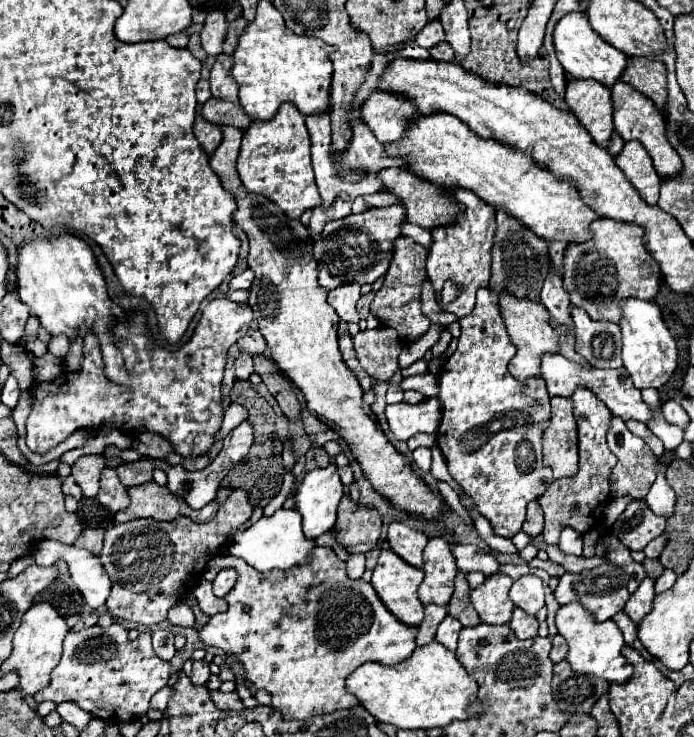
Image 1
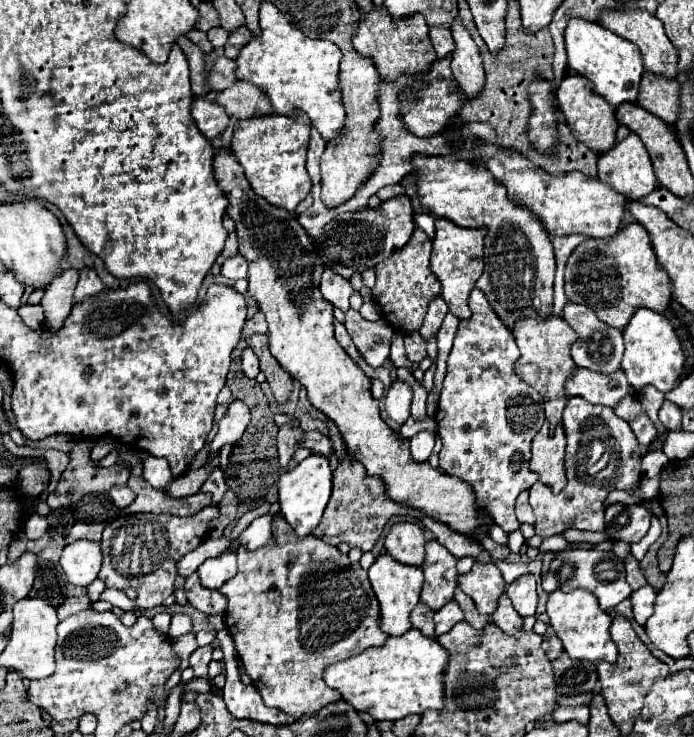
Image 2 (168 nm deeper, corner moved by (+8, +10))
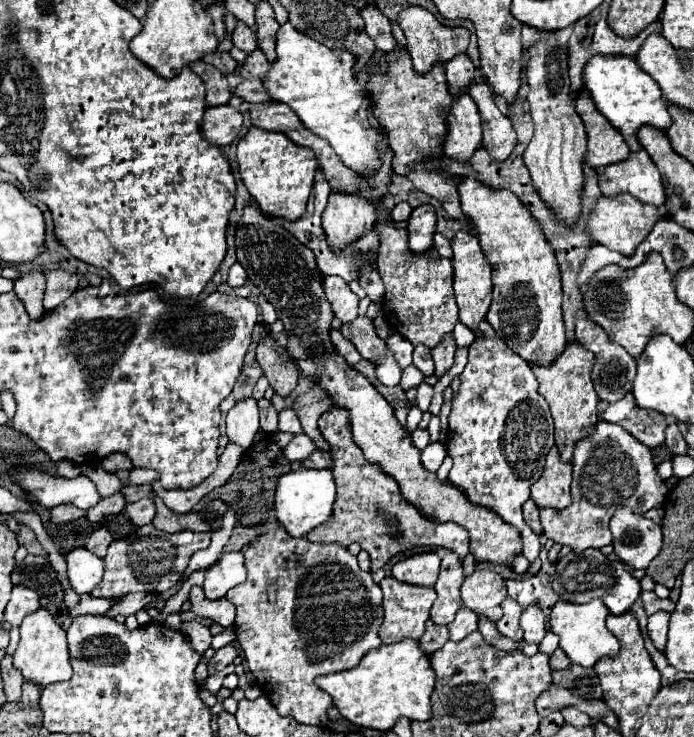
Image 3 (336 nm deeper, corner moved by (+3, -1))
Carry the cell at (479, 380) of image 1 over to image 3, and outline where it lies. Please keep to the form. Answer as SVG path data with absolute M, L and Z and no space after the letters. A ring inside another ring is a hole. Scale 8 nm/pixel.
M483 321L479 329L485 333L483 337L477 337L469 347L469 363L461 375L461 389L453 401L453 409L449 415L447 451L453 459L449 481L459 487L471 503L491 509L505 523L517 527L523 539L523 555L529 559L529 563L533 563L539 557L541 543L531 527L523 521L521 505L529 499L529 487L541 477L545 457L555 445L553 419L547 401L537 391L537 379L531 371L531 365L525 363L517 353L513 353L497 335L489 333L493 329L487 321Z

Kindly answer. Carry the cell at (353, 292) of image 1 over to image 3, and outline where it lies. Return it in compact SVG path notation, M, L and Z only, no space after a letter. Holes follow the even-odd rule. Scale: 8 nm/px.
M337 277L323 279L323 289L335 317L339 317L343 323L349 323L357 317L359 297L349 289L349 285L343 279L337 279Z

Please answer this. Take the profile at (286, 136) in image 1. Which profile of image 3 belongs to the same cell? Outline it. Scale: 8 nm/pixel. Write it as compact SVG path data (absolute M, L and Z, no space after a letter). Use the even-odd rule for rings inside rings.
M251 127L237 145L237 159L241 179L265 215L297 221L305 213L317 173L317 161L311 151L297 147L287 135Z

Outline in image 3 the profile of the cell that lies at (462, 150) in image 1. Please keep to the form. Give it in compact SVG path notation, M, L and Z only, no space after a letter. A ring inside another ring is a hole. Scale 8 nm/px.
M623 193L623 195L617 195L613 199L601 197L597 201L597 207L591 213L587 231L589 231L589 235L593 235L593 239L599 245L605 245L607 249L619 251L619 253L629 257L629 255L635 253L637 245L645 241L645 237L651 233L653 225L659 219L661 219L661 213L659 213L659 209L655 205L645 205L645 203L637 201L635 197L631 197L629 193Z

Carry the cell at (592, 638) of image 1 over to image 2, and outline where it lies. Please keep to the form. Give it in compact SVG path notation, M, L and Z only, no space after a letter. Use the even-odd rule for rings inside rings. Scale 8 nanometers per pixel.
M584 590L552 592L546 604L546 612L550 618L550 626L556 630L558 638L562 640L568 656L572 656L574 660L588 660L594 664L598 662L616 664L618 648L610 638L612 618L608 612L600 610L600 606L596 604L596 596L592 596L592 592L584 592Z

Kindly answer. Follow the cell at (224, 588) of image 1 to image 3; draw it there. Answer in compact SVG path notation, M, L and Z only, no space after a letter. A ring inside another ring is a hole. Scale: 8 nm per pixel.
M223 553L215 561L213 567L205 571L205 583L203 591L205 597L215 601L225 597L225 593L245 581L245 565L243 565L243 553Z

